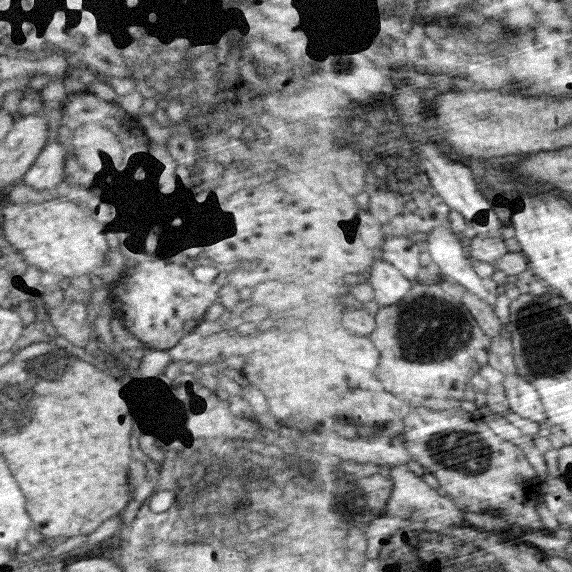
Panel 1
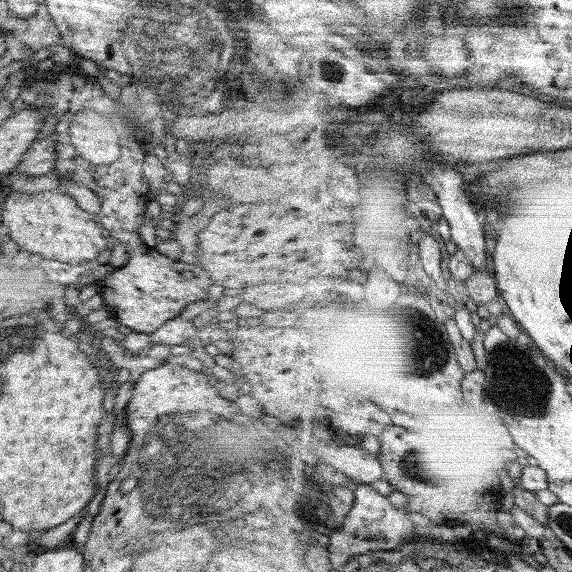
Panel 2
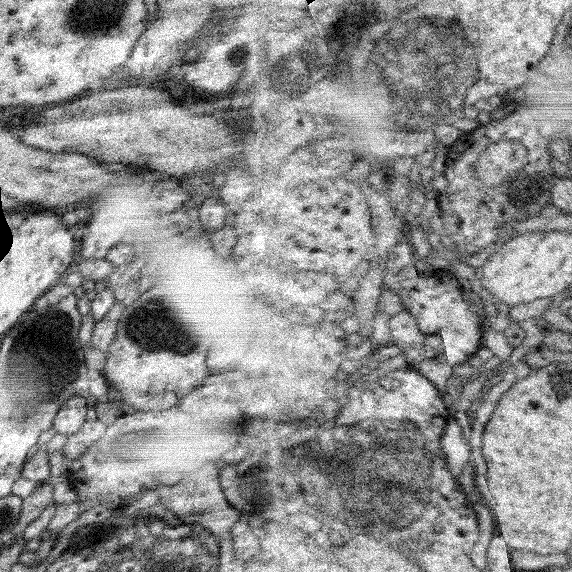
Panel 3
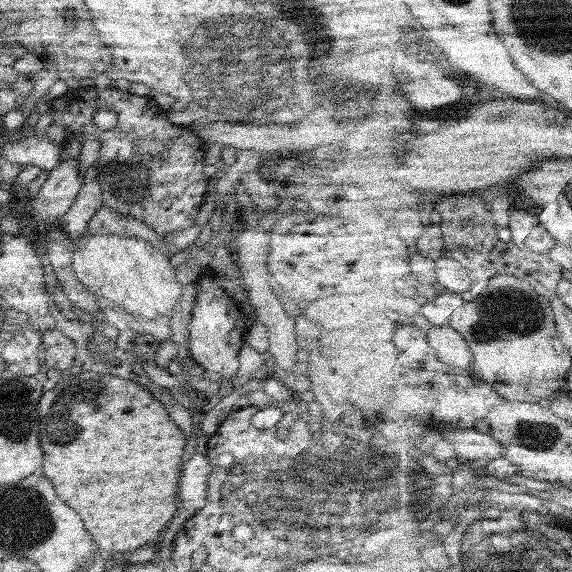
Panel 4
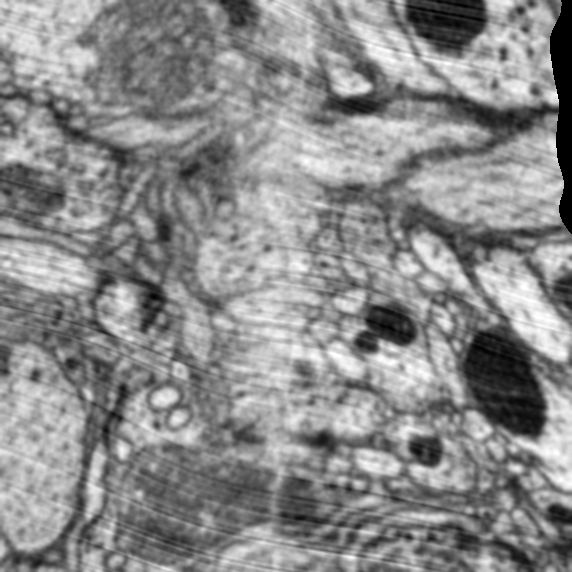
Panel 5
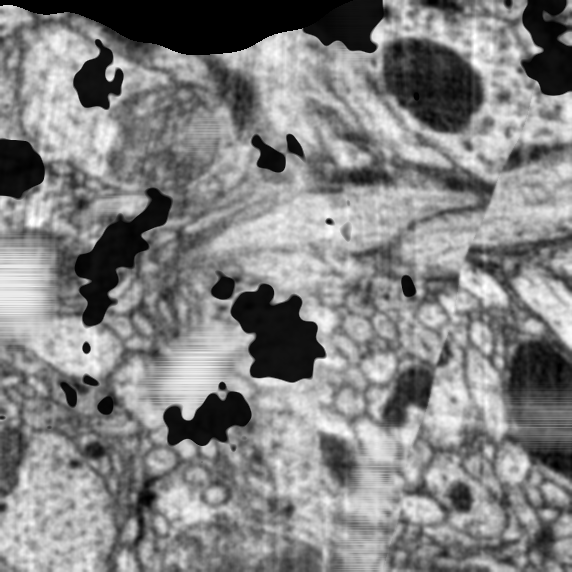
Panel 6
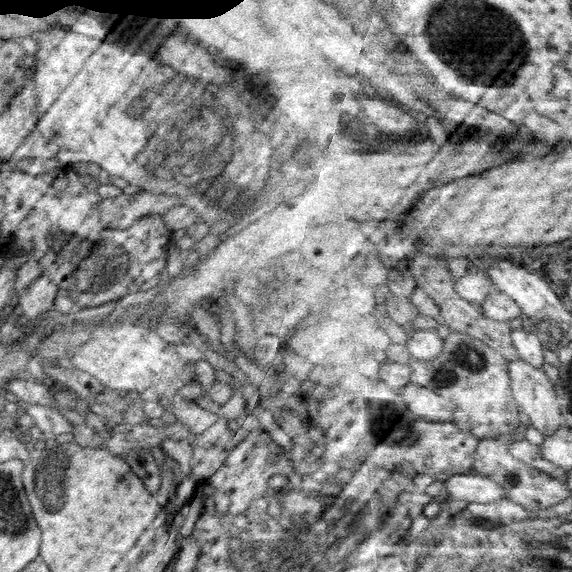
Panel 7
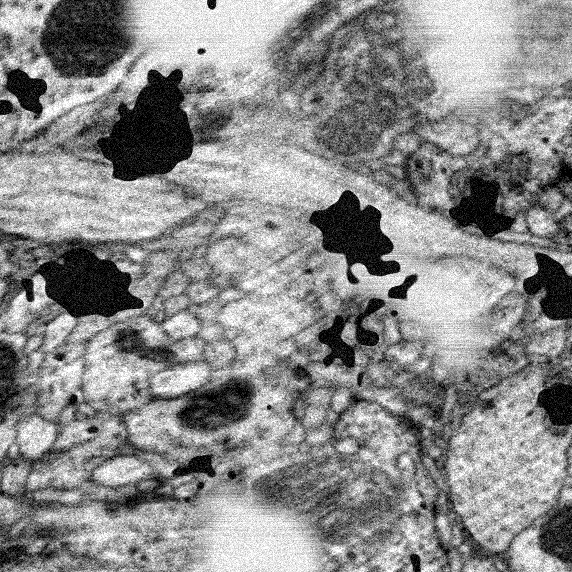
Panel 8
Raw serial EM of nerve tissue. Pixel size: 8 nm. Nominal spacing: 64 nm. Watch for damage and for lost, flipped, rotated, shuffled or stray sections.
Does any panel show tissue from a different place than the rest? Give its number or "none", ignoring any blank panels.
none

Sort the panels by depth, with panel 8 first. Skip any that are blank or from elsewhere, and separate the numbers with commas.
8, 7, 6, 5, 4, 3, 2, 1

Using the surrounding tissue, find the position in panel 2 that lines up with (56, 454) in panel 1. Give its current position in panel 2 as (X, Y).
(26, 434)

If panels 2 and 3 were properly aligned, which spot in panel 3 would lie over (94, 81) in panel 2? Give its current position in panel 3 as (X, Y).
(503, 109)

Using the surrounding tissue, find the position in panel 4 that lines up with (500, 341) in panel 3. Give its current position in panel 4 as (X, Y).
(162, 349)

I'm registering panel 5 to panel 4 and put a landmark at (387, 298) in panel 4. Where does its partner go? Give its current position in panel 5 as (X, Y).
(298, 289)

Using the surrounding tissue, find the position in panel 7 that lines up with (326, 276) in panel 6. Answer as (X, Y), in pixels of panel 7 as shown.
(363, 246)

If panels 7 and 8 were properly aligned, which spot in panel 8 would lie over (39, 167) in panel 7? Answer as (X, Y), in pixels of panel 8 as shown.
(532, 95)

